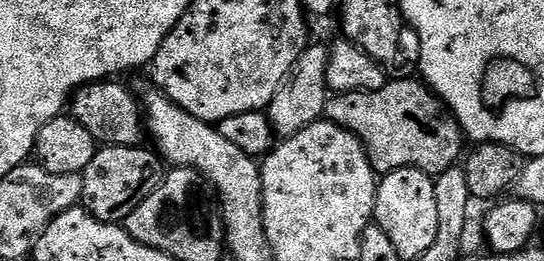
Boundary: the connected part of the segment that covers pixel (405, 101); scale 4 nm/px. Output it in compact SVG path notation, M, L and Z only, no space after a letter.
M414 78L386 81L385 86L375 92L333 94L326 101L324 117L361 141L367 160L378 175L390 174L399 168L415 168L436 176L454 169L462 161L461 126L428 85Z

